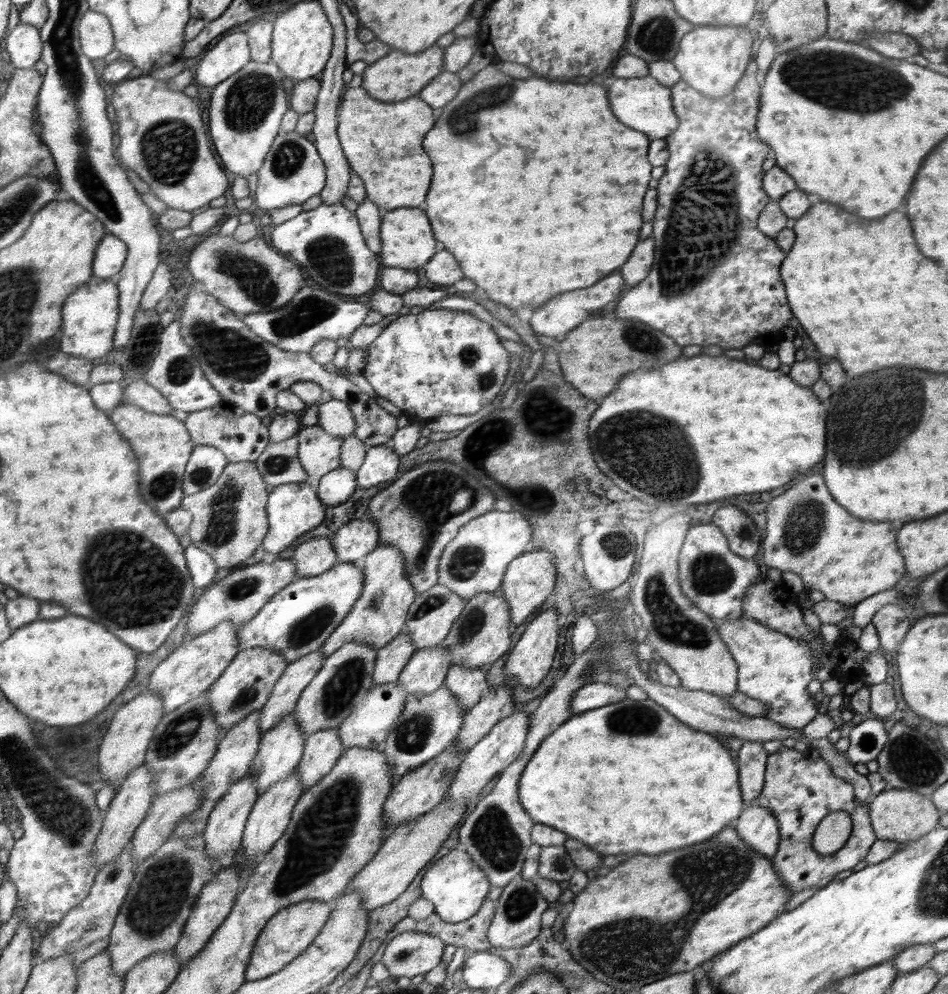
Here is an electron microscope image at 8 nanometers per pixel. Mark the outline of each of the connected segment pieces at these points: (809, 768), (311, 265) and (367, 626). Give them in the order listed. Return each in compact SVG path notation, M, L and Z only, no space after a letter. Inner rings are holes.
M783 747L768 755L765 768L765 783L754 803L768 808L778 822L780 841L773 859L774 872L790 889L792 894L808 887L822 888L831 883L837 874L853 869L864 861L877 837L871 826L870 801L857 802L854 786L833 773L818 751L809 749L799 752ZM843 811L852 820L848 841L832 854L820 854L813 849L812 838L820 822L828 814Z
M322 203L310 211L302 211L298 216L276 225L270 231L272 246L276 251L293 260L302 270L304 278L312 278L322 289L330 293L346 294L346 296L360 296L374 288L378 282L378 260L376 254L369 248L365 235L361 231L356 212L350 211L341 204L325 205Z
M379 544L360 561L360 567L365 574L361 599L354 604L353 610L342 620L341 626L320 648L323 660L346 643L368 643L375 649L385 647L404 630L403 624L408 621L408 612L417 599L418 594L410 582L410 577L405 573L405 557L396 547Z

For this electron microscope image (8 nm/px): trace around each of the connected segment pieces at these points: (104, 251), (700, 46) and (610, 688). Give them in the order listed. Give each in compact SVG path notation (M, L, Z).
M106 234L101 240L93 260L93 276L110 279L121 272L128 256L128 245L116 235Z
M695 25L679 42L671 63L681 79L704 96L716 99L727 95L740 80L751 61L753 37L746 27Z
M608 683L588 684L580 687L571 700L571 716L579 715L595 708L616 704L628 699L626 689Z

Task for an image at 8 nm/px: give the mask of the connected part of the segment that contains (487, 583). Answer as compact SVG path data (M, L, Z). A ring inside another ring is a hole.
M487 512L486 516L472 519L462 532L458 531L458 540L446 549L446 556L441 556L440 578L438 583L458 593L462 600L473 599L485 592L498 592L504 582L509 564L517 556L529 549L532 538L532 525L520 512Z

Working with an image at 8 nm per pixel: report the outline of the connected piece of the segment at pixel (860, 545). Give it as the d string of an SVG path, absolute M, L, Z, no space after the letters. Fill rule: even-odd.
M821 469L772 500L766 506L766 518L762 560L769 568L799 574L808 592L816 590L826 599L849 607L878 592L892 590L906 576L904 558L896 548L898 524L854 518L830 494Z

